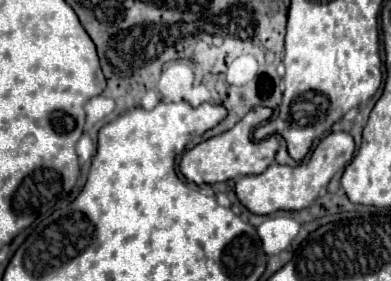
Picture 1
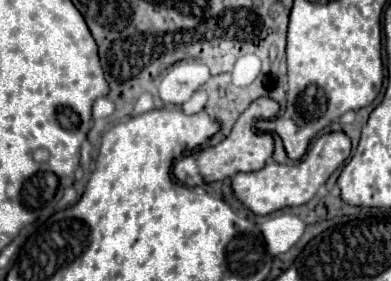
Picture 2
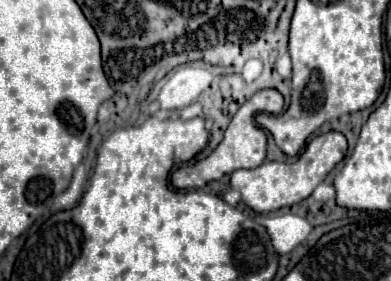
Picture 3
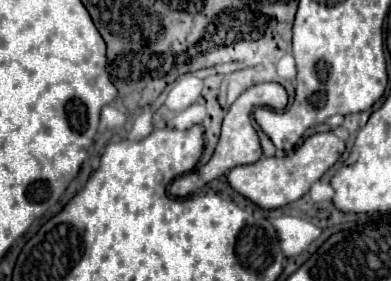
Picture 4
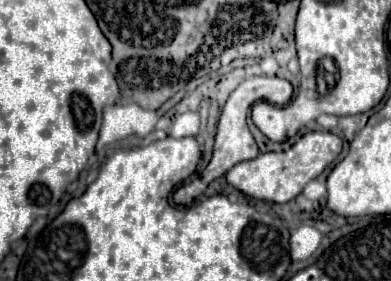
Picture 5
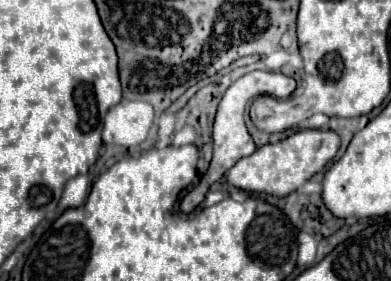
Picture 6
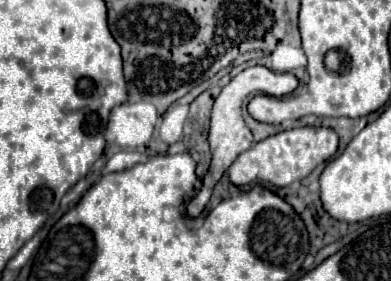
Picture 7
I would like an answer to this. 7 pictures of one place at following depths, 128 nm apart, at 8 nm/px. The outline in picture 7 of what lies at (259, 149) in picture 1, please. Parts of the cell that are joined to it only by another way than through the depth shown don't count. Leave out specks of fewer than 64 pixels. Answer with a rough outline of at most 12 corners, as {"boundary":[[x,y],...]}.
{"boundary":[[250,66],[222,88],[210,118],[210,170],[188,204],[198,218],[216,182],[254,144],[242,118],[252,94],[286,96],[294,74]]}

